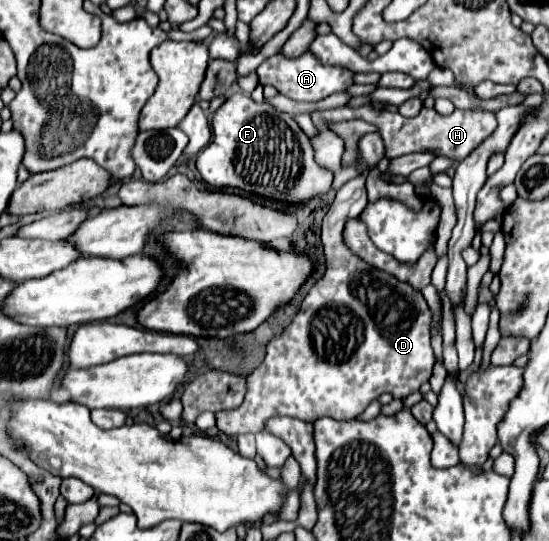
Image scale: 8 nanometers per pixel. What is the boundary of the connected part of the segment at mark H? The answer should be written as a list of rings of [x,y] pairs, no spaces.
[[[366,103],[362,107],[338,107],[338,109],[328,109],[328,111],[318,111],[312,113],[312,121],[316,127],[322,127],[324,121],[350,121],[350,119],[362,119],[378,127],[378,133],[384,141],[386,147],[386,157],[394,159],[406,153],[416,153],[416,151],[430,151],[436,157],[448,157],[454,163],[460,163],[466,159],[490,133],[496,129],[496,117],[494,113],[488,111],[460,111],[456,109],[450,115],[440,115],[434,109],[422,109],[416,117],[408,119],[402,117],[400,113],[390,113],[386,109],[378,109],[372,103]]]

